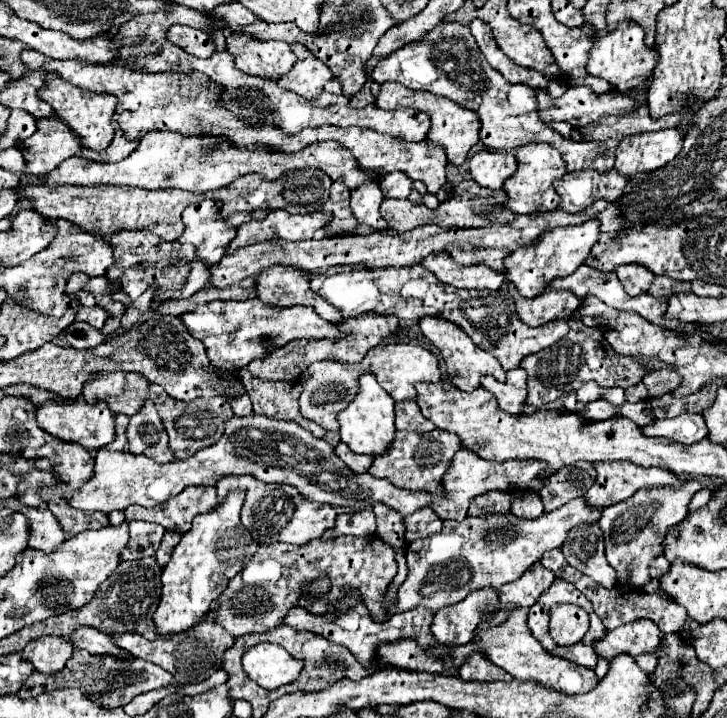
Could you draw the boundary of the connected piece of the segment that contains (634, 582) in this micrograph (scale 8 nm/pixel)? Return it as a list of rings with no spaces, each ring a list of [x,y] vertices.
[[[688,480],[682,490],[638,490],[634,498],[626,502],[618,502],[614,506],[606,506],[600,516],[600,528],[604,532],[606,542],[606,558],[610,566],[616,570],[616,578],[620,588],[642,590],[644,584],[650,582],[648,566],[654,558],[664,552],[664,536],[666,530],[674,524],[680,524],[688,514],[688,502],[694,492],[704,488],[698,480]]]

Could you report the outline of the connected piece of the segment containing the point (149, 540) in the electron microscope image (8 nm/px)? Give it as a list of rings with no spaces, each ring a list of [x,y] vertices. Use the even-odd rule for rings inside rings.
[[[130,522],[130,542],[126,550],[122,550],[122,560],[138,560],[144,556],[154,556],[160,540],[162,540],[164,528],[150,522]]]

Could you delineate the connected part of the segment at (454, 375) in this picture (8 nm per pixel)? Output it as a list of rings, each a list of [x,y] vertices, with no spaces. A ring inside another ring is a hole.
[[[424,316],[424,318],[420,318],[420,330],[442,352],[444,362],[446,362],[446,374],[448,374],[450,382],[454,386],[458,386],[460,390],[478,388],[480,386],[480,376],[484,376],[484,374],[492,374],[500,382],[506,380],[506,372],[502,370],[500,362],[492,354],[488,354],[486,350],[478,348],[462,328],[454,326],[454,322],[446,320],[446,318],[440,318],[440,316]]]

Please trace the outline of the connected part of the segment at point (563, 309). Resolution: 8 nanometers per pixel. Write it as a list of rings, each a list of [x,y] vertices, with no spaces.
[[[508,284],[508,292],[516,302],[516,312],[520,320],[528,326],[542,326],[550,320],[568,318],[580,306],[580,300],[566,290],[546,290],[540,296],[522,298],[518,290]]]

